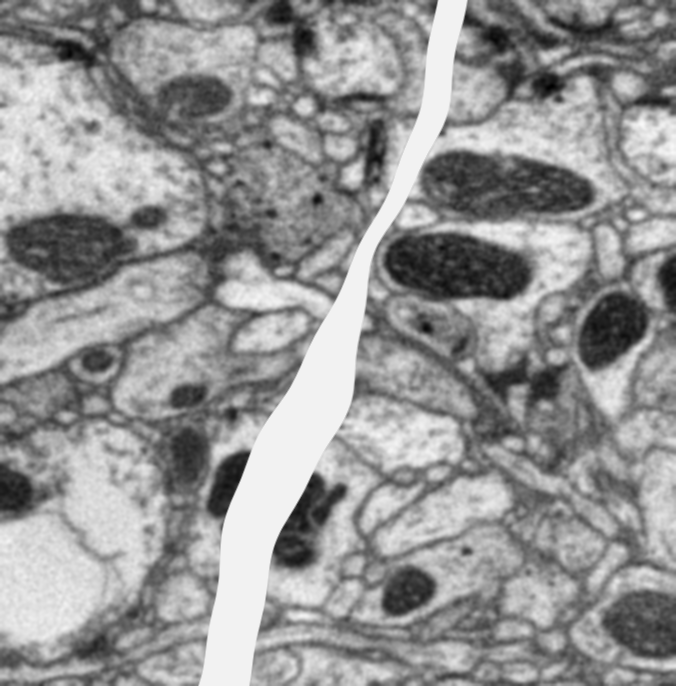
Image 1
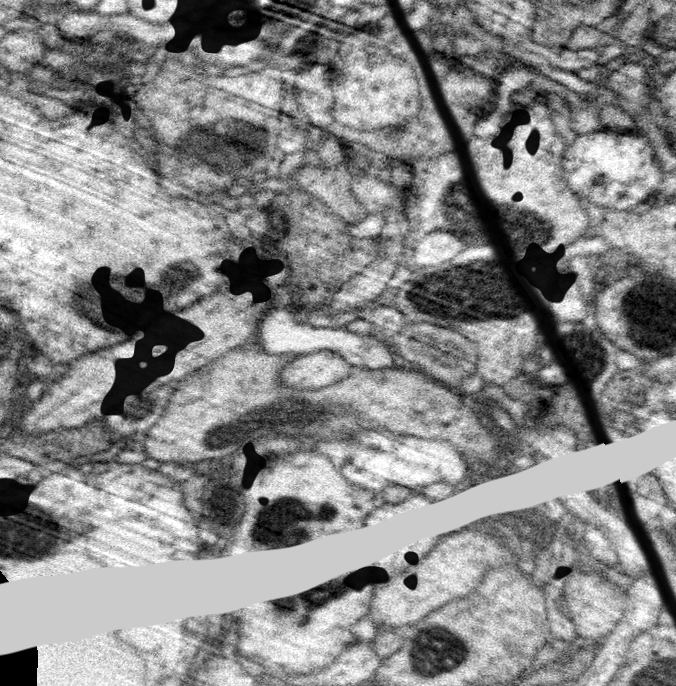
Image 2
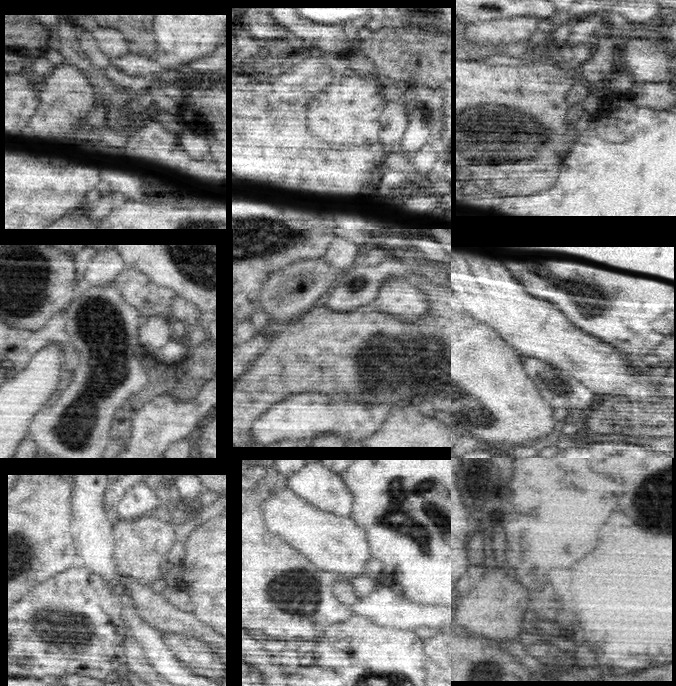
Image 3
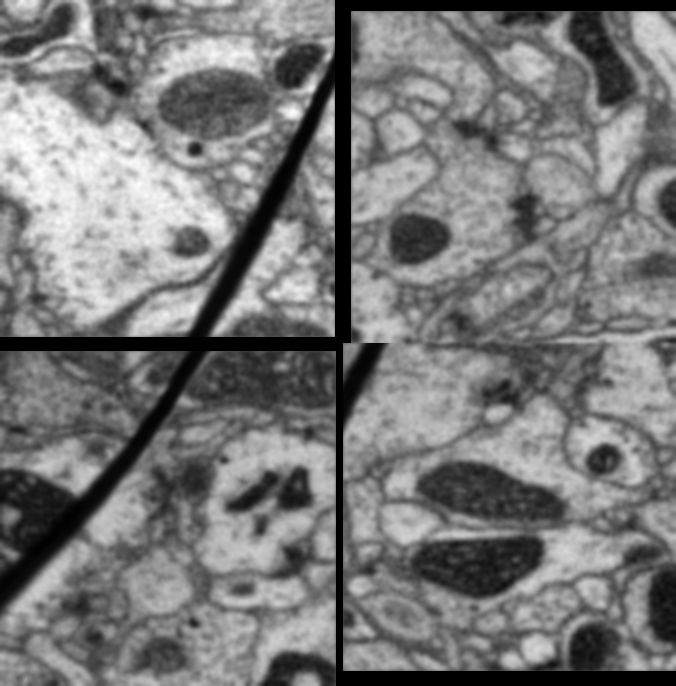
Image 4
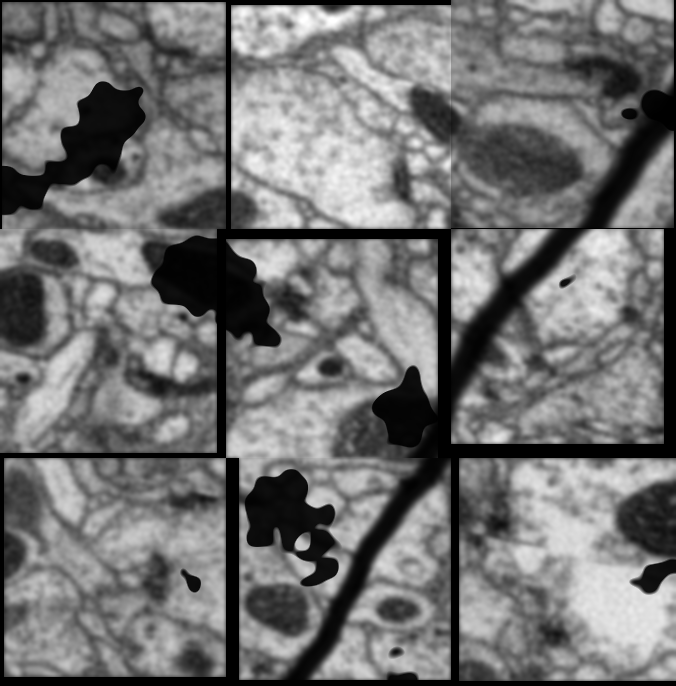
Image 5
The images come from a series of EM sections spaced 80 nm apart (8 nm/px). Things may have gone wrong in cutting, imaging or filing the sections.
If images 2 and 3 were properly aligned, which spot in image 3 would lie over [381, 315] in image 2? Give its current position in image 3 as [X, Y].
[353, 250]

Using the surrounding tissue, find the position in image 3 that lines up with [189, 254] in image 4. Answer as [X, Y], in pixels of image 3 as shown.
[531, 269]

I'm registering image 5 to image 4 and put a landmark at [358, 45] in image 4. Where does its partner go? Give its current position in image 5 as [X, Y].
[341, 446]

